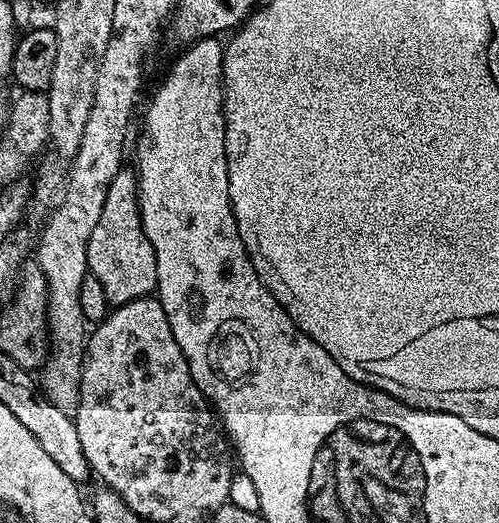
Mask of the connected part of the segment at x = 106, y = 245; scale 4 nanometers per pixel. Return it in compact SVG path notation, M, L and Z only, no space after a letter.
M122 169L107 189L99 225L87 241L88 274L94 275L103 287L109 305L130 303L152 296L157 289L157 250L141 227L141 200L137 177L132 170Z

